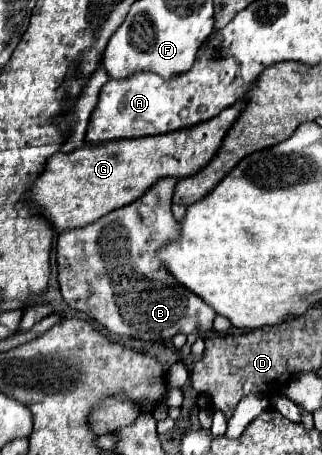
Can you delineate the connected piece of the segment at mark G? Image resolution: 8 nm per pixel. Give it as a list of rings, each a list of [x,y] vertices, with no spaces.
[[[245,98],[237,100],[215,118],[177,132],[83,146],[71,154],[59,152],[47,162],[43,176],[35,180],[31,202],[43,208],[43,216],[57,228],[57,232],[85,228],[101,216],[139,200],[161,178],[187,178],[203,170],[203,166],[207,166],[217,154],[227,128],[235,124],[243,108]]]

